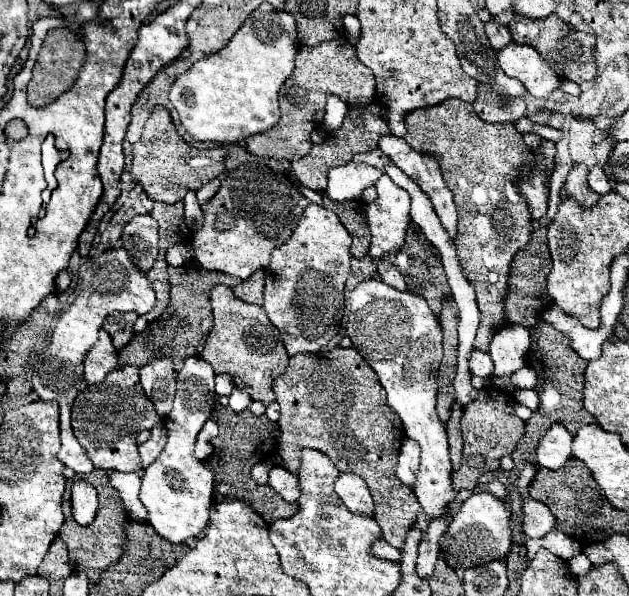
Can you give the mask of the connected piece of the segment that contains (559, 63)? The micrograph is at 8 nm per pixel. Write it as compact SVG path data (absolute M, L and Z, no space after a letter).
M515 16L515 20L511 20L511 24L509 24L509 30L511 30L513 42L535 46L535 50L543 56L543 60L547 60L547 64L555 70L555 74L559 78L581 84L581 82L593 80L597 76L597 64L595 64L595 56L593 56L593 48L595 48L593 34L579 32L579 30L571 28L569 24L565 24L563 20L559 20L557 16L547 16L547 18L537 18L537 20L525 18L525 16Z

